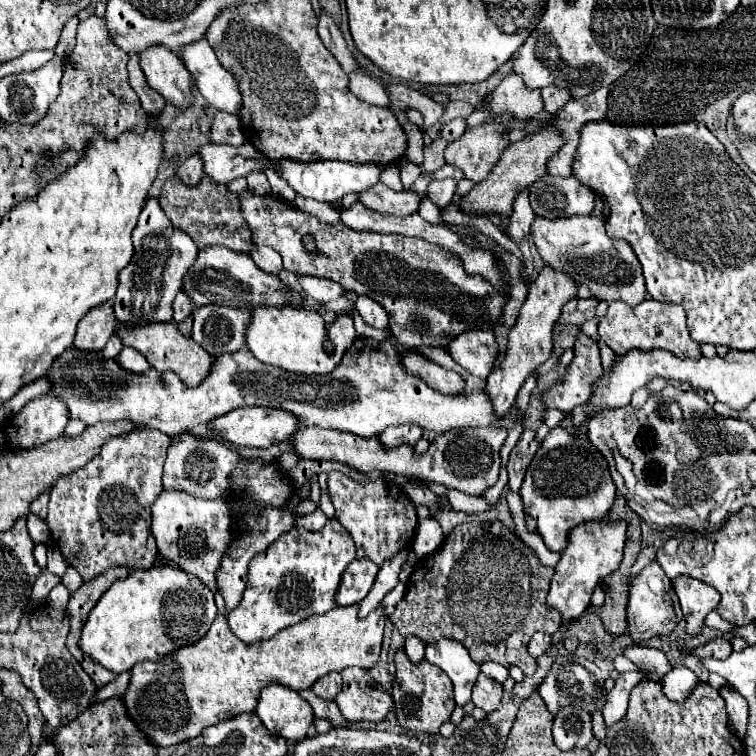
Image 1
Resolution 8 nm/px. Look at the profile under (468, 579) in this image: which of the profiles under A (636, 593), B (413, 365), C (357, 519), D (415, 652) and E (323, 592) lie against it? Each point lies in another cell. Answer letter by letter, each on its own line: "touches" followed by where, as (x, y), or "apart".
A: apart
B: apart
C: apart
D: touches (418, 637)
E: apart

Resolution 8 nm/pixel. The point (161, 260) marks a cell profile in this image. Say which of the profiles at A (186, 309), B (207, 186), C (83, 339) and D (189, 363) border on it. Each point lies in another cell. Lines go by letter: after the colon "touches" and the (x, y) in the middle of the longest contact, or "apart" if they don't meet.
A: touches (172, 304)
B: touches (176, 226)
C: touches (114, 314)
D: touches (144, 325)

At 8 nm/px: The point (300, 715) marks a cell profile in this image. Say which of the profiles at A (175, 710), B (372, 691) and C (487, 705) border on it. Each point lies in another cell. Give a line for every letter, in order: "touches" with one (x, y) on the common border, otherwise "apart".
A: touches (271, 684)
B: apart
C: apart

